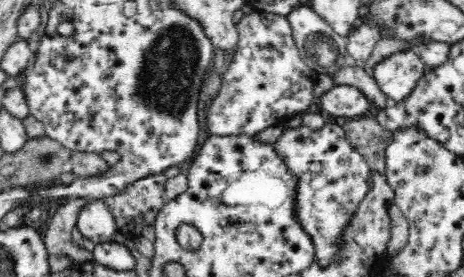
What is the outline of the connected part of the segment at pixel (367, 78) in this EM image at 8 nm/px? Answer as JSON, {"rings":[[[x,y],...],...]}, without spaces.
{"rings":[[[359,64],[341,66],[330,77],[334,86],[355,86],[355,88],[361,90],[372,105],[376,105],[376,110],[379,110],[379,107],[385,108],[388,104],[387,96],[379,89],[370,70],[364,66]]]}

